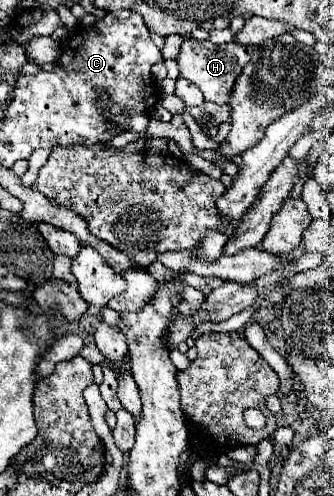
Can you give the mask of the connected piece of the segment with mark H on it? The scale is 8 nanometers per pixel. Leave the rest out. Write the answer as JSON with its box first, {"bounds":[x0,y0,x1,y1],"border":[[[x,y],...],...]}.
{"bounds":[177,37,255,105],"border":[[[185,37],[183,45],[179,49],[177,63],[179,63],[179,69],[181,69],[181,77],[195,83],[203,91],[207,101],[225,105],[225,103],[229,103],[229,93],[235,85],[235,79],[239,77],[241,69],[251,59],[253,51],[255,51],[255,47],[251,47],[251,45],[239,45],[239,43],[213,45],[211,41],[197,41],[193,37]]]}

